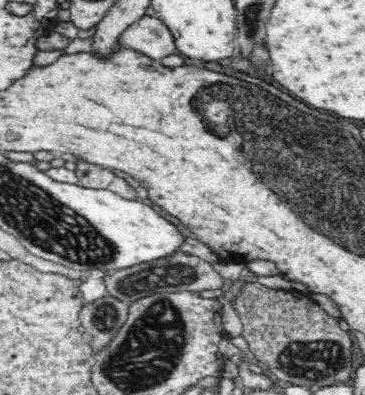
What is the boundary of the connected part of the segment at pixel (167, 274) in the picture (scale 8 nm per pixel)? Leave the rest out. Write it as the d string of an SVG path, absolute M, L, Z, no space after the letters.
M181 251L170 255L131 265L117 270L106 279L107 291L109 295L126 302L133 303L143 296L161 292L178 291L207 291L207 289L219 289L223 285L223 278L213 270L213 265L203 261L197 255L187 255Z

